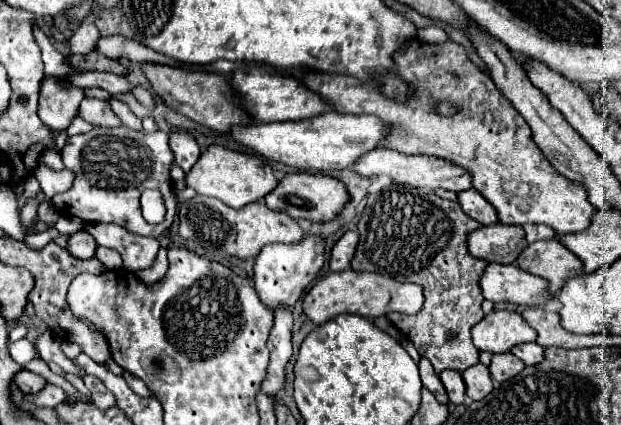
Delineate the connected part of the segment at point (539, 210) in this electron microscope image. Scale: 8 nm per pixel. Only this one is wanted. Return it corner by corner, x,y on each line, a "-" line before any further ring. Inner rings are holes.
413,39
397,51
393,59
397,73
409,81
415,91
415,97
407,105
385,99
377,93
373,81
361,83
351,77
325,73
305,73
299,79
303,87
321,95
335,113
379,117
387,127
381,147
397,149
399,153
445,157
445,161
465,165
465,169
473,173
473,187
497,209
501,223
545,223
553,227
559,237
591,225
595,207
587,199
587,189
553,169
531,139
531,129
525,119
509,105
491,77
471,63
461,45
453,41
427,45
-
431,99
447,99
459,105
461,111
455,117
439,117
431,111

